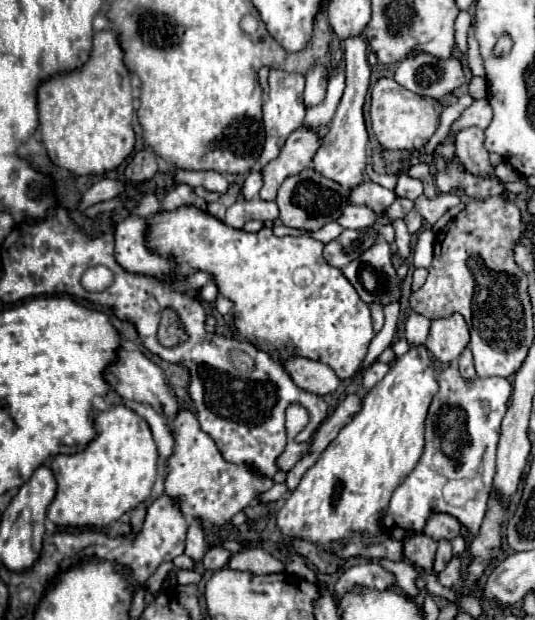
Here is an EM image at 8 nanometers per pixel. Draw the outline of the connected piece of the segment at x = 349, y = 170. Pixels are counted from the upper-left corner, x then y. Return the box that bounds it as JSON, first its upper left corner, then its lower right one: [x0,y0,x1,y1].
[313,35,369,189]

